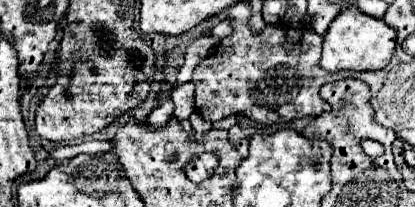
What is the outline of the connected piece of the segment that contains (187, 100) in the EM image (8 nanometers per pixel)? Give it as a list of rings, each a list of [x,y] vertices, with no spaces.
[[[184,83],[172,89],[172,101],[176,105],[174,115],[182,121],[188,119],[194,113],[194,99],[192,99],[194,91],[192,91],[192,83]]]

